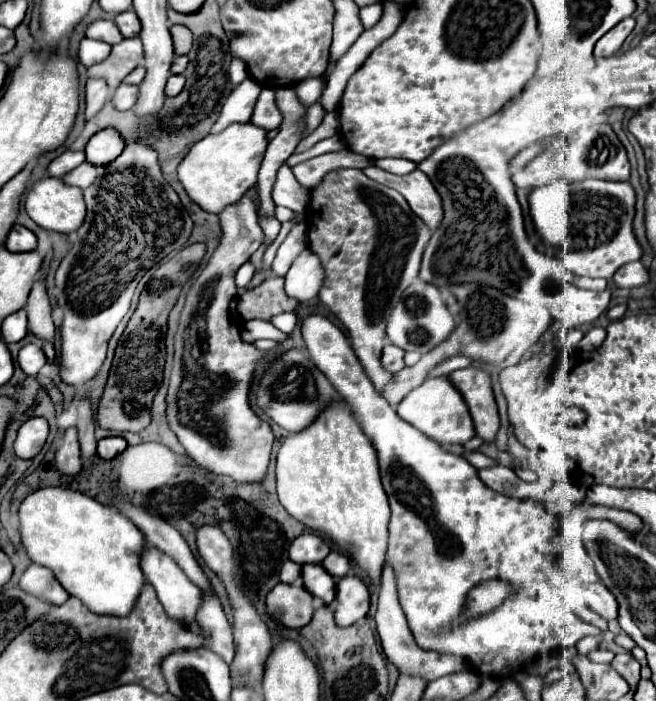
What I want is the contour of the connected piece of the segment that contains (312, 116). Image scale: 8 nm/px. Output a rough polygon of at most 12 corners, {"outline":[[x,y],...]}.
{"outline":[[314,103],[306,111],[306,131],[308,137],[324,119],[324,109]]}

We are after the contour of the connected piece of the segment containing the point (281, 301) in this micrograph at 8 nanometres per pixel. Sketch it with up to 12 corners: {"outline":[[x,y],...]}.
{"outline":[[268,277],[240,293],[244,321],[294,311],[282,277]]}

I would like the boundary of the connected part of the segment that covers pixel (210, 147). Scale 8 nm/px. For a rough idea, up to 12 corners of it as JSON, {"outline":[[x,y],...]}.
{"outline":[[232,123],[178,165],[190,199],[220,213],[256,185],[264,127]]}

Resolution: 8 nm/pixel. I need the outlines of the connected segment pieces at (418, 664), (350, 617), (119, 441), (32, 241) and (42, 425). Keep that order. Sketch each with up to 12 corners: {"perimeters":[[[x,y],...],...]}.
{"perimeters":[[[382,573],[376,625],[400,673],[434,681],[466,669],[458,657],[416,645],[398,603],[394,573]],[[358,577],[336,585],[334,619],[350,627],[368,613],[368,587]],[[122,437],[98,441],[98,457],[110,461],[126,447]],[[14,225],[6,249],[18,253],[36,249],[36,235]],[[28,419],[14,441],[20,459],[34,459],[46,439],[48,421]]]}

